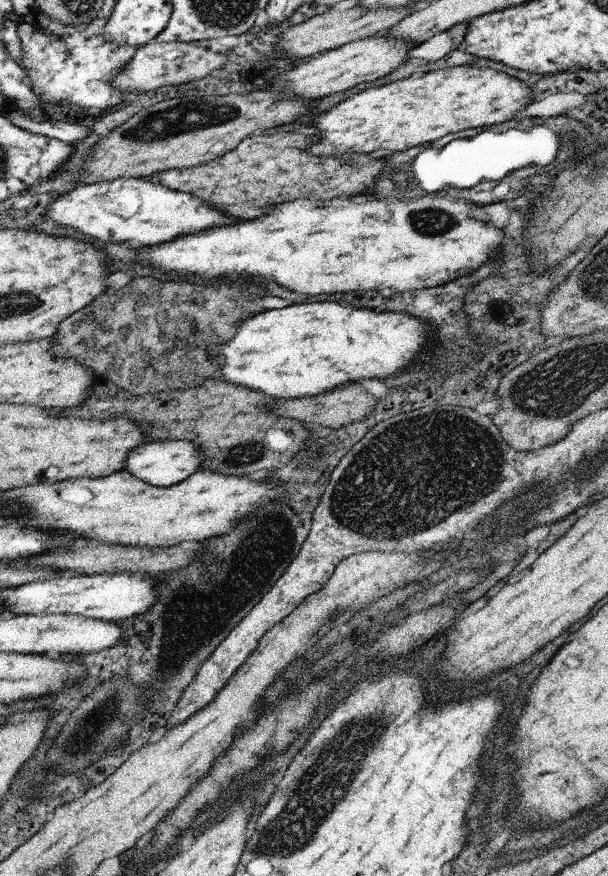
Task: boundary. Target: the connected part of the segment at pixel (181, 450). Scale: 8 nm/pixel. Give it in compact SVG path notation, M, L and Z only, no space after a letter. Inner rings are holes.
M188 440L148 441L128 454L126 471L152 486L169 487L192 476L200 468L202 460L204 456L198 446Z

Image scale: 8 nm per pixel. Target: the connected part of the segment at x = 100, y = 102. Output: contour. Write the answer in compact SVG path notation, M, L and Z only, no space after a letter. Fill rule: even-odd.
M33 9L26 15L20 16L18 23L18 36L20 44L22 44L22 60L20 66L26 72L29 79L32 92L44 102L50 104L70 104L70 106L78 106L78 108L98 108L102 112L116 109L131 97L138 96L140 92L120 92L118 88L112 86L112 80L118 72L122 72L122 68L134 58L136 46L128 46L116 44L112 40L106 40L106 22L101 15L98 15L96 20L92 20L88 26L68 26L62 24L58 20L52 20L48 16L44 16L40 9Z

